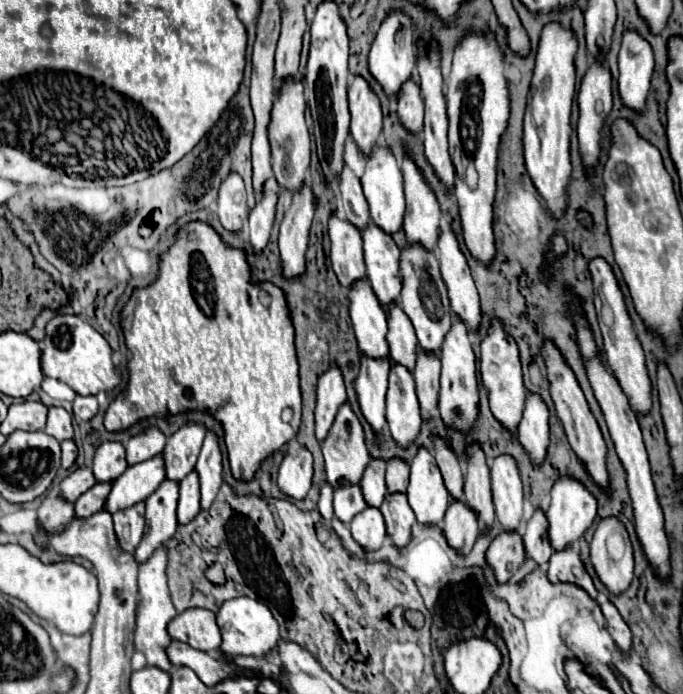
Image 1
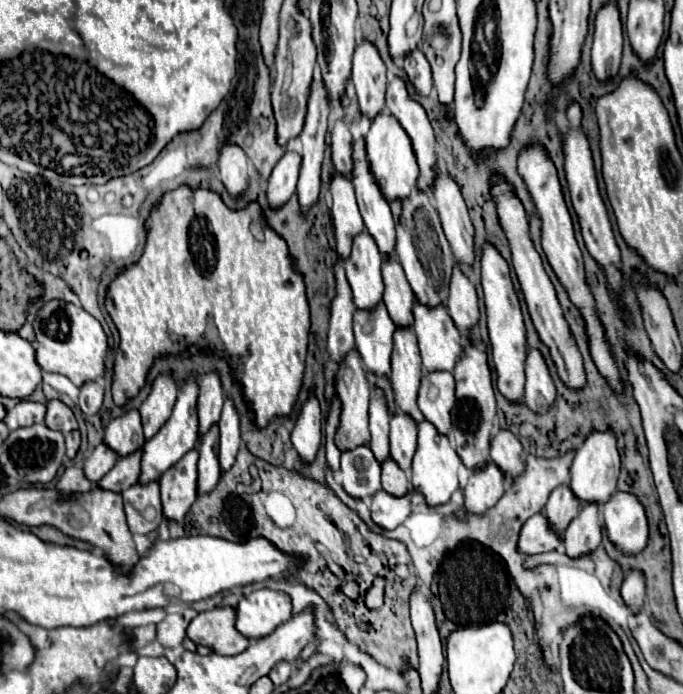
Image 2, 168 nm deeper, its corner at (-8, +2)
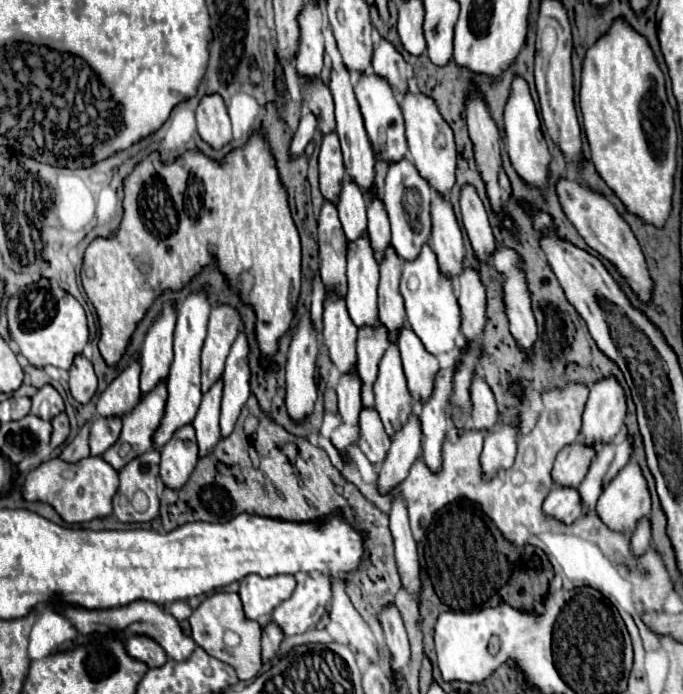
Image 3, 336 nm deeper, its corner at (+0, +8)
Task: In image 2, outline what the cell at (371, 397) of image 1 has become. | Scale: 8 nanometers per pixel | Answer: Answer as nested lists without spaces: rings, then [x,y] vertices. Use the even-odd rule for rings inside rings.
[[[378,304],[372,312],[354,312],[354,338],[356,350],[364,360],[364,366],[376,376],[390,374],[392,356],[392,332],[396,332],[384,304]]]

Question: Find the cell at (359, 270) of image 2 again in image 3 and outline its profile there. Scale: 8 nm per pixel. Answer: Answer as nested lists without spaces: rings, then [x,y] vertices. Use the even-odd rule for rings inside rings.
[[[344,176],[340,196],[338,196],[338,214],[342,228],[348,240],[356,240],[366,232],[366,198],[360,186],[352,182],[352,178]]]

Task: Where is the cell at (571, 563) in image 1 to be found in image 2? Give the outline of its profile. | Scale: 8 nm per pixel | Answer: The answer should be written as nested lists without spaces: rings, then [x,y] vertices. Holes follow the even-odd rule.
[[[584,504],[576,520],[572,520],[572,524],[564,532],[566,554],[572,558],[588,556],[588,552],[594,552],[600,546],[600,540],[602,528],[598,524],[598,506]]]

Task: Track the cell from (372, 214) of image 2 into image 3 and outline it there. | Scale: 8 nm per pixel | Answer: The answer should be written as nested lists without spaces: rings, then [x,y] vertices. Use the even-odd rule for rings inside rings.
[[[342,66],[342,70],[334,70],[330,72],[330,90],[334,96],[334,114],[336,114],[336,134],[340,138],[342,144],[342,152],[344,152],[344,168],[346,174],[352,176],[356,180],[356,184],[362,188],[364,196],[370,198],[370,188],[374,182],[374,154],[372,154],[372,146],[364,128],[364,118],[360,114],[360,106],[356,102],[354,96],[354,88],[350,82],[350,72]]]

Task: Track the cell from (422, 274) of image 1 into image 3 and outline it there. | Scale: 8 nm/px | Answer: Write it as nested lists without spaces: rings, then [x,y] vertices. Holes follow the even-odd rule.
[[[402,158],[400,162],[390,162],[384,186],[384,206],[392,224],[392,246],[404,260],[414,260],[420,254],[422,244],[430,238],[432,192],[434,190],[428,186],[428,182],[420,176],[416,166],[408,158]]]

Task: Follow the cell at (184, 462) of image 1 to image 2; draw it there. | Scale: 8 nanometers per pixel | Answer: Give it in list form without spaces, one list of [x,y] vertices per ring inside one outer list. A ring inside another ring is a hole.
[[[206,374],[200,380],[200,392],[198,392],[198,442],[202,440],[204,432],[212,428],[220,420],[224,396],[222,386],[218,380],[218,374]]]

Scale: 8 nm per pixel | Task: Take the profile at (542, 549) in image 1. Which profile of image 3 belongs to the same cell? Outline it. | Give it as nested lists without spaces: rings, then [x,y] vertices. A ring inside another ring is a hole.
[[[580,440],[574,442],[572,446],[566,446],[556,456],[556,464],[552,470],[554,480],[562,486],[576,488],[584,480],[594,456],[596,456],[596,450],[592,450],[592,446],[584,446],[584,442]]]

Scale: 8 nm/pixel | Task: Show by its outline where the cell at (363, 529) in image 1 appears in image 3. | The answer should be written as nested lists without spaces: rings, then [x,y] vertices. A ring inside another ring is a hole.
[[[414,402],[414,412],[410,414],[408,422],[390,438],[390,450],[386,454],[386,460],[380,464],[378,472],[378,488],[380,492],[390,492],[396,488],[406,476],[420,454],[420,418],[418,418],[420,404]]]

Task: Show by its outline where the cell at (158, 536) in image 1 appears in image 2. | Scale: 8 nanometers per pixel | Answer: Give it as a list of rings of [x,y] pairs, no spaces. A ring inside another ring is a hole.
[[[190,450],[180,462],[160,476],[162,514],[166,520],[184,520],[196,500],[196,462],[198,450]]]

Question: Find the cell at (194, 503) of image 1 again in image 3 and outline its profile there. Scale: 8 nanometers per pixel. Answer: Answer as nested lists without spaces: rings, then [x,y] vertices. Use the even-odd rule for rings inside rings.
[[[218,378],[214,382],[214,386],[204,394],[202,404],[198,408],[198,414],[192,422],[196,436],[198,436],[200,456],[206,456],[220,440],[220,424],[218,424],[220,400],[222,400],[222,390],[220,390],[220,378]]]

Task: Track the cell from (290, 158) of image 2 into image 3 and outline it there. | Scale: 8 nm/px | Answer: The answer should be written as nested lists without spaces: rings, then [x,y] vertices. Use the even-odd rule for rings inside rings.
[[[306,112],[306,114],[302,116],[302,120],[300,120],[300,126],[298,126],[298,130],[296,130],[296,134],[294,134],[294,140],[292,140],[292,146],[290,146],[292,156],[304,154],[306,144],[312,140],[312,136],[314,136],[314,132],[316,132],[316,126],[318,126],[316,116],[314,116],[312,112]]]

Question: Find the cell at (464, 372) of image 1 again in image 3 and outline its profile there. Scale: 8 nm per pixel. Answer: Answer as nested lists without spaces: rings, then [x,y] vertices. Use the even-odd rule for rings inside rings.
[[[436,194],[430,202],[430,218],[432,218],[430,246],[438,256],[440,270],[446,276],[456,278],[464,262],[464,244],[450,200],[444,198],[442,194]]]

